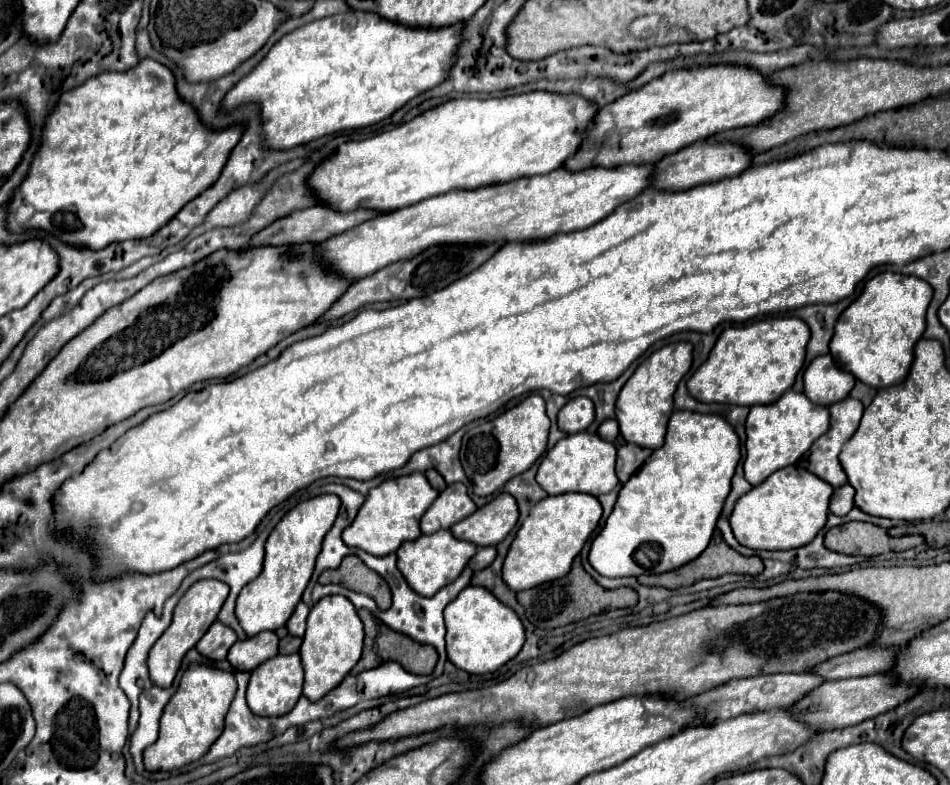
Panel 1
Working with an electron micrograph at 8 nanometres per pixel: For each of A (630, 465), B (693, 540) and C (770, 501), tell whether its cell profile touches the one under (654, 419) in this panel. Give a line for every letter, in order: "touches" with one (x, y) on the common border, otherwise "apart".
A: touches (640, 445)
B: touches (665, 431)
C: apart

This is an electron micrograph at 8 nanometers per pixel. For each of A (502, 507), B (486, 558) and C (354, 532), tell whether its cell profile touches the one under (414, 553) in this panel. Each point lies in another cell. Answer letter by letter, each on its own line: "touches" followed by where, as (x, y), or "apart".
A: touches (462, 539)
B: touches (472, 556)
C: touches (407, 541)

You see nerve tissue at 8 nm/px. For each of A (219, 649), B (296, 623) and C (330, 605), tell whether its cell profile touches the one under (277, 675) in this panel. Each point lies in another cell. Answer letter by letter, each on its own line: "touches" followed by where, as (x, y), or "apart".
A: apart
B: apart
C: touches (303, 672)

